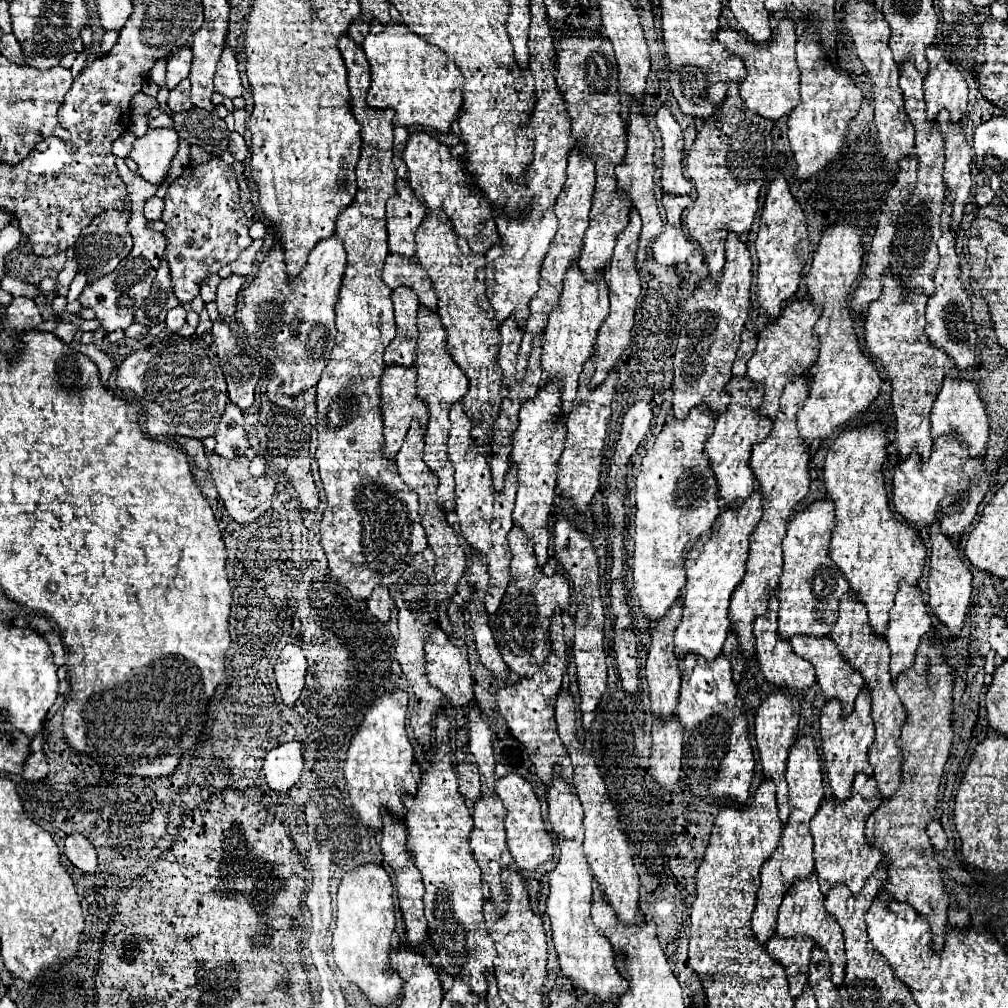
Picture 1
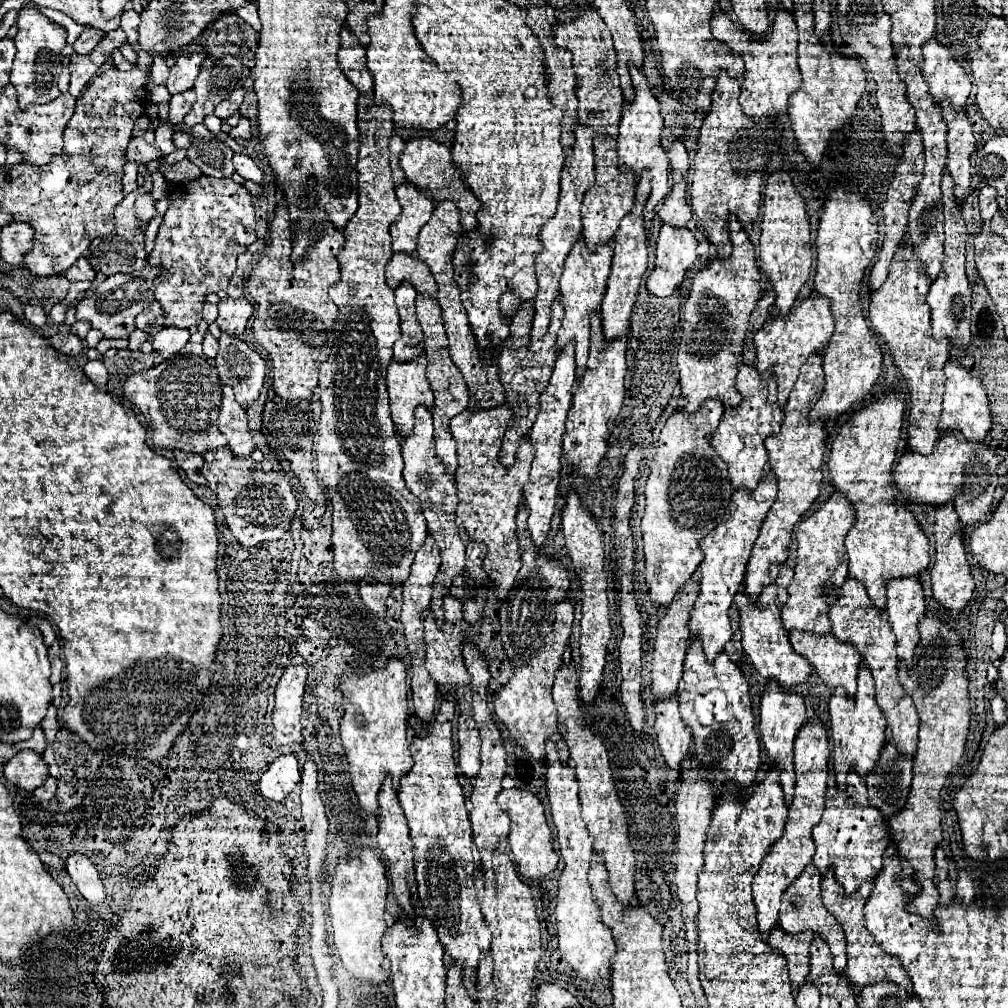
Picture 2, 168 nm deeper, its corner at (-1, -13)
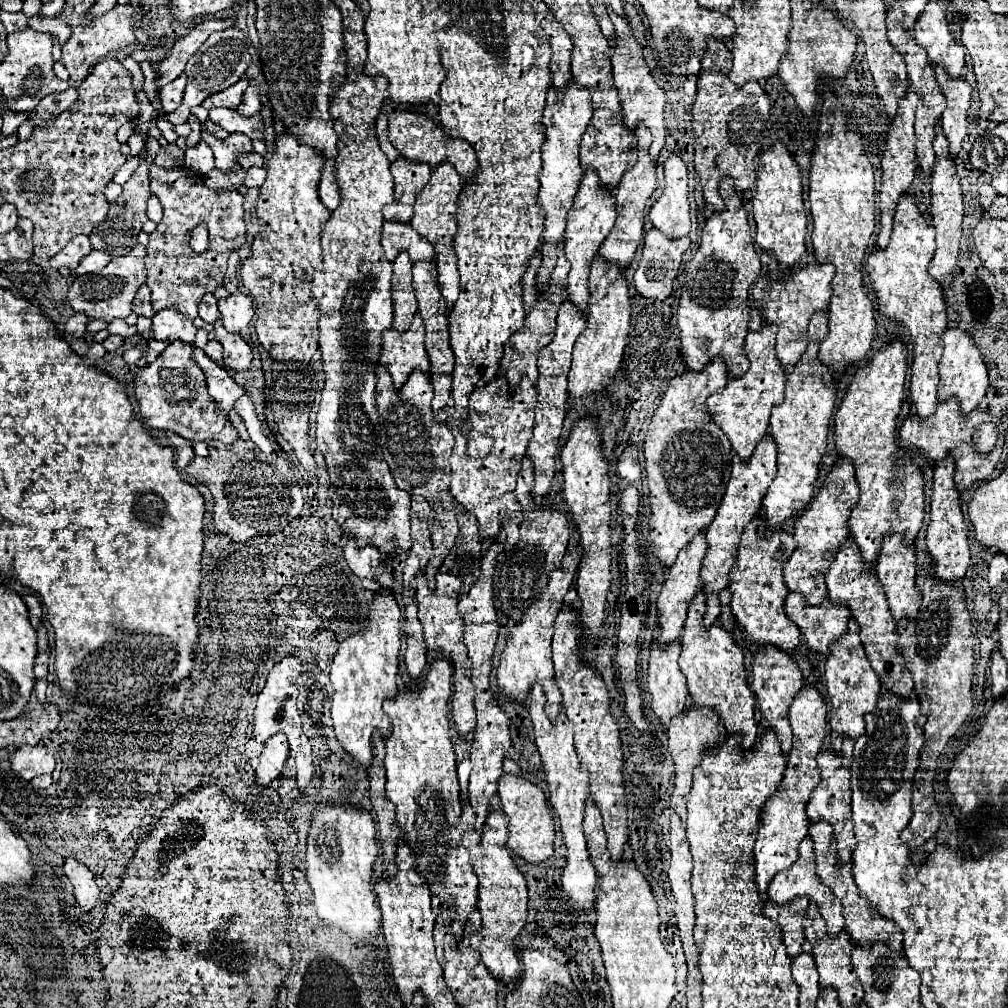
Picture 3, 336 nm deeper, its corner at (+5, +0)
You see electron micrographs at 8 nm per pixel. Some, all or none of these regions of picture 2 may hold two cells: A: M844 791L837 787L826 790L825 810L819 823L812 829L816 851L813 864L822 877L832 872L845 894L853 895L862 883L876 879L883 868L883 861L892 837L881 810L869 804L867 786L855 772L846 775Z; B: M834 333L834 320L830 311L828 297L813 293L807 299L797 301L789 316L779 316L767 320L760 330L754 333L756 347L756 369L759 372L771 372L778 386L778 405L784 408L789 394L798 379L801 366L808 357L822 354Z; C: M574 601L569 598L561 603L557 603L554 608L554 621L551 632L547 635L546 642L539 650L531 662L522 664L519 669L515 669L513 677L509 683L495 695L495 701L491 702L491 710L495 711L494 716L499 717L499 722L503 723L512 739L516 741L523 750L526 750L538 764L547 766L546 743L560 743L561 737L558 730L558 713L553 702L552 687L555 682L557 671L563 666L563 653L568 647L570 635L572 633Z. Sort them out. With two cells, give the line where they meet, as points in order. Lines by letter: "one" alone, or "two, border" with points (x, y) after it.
A: one
B: one
C: one

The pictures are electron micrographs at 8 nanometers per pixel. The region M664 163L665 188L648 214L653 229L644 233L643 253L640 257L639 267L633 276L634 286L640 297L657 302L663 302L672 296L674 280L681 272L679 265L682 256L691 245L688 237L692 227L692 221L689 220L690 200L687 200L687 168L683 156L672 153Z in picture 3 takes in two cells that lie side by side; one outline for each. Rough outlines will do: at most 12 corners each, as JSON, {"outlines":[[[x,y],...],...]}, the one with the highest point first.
{"outlines":[[[664,163],[665,188],[648,218],[671,240],[689,237],[686,164]],[[645,231],[633,276],[640,297],[672,296],[688,237]]]}

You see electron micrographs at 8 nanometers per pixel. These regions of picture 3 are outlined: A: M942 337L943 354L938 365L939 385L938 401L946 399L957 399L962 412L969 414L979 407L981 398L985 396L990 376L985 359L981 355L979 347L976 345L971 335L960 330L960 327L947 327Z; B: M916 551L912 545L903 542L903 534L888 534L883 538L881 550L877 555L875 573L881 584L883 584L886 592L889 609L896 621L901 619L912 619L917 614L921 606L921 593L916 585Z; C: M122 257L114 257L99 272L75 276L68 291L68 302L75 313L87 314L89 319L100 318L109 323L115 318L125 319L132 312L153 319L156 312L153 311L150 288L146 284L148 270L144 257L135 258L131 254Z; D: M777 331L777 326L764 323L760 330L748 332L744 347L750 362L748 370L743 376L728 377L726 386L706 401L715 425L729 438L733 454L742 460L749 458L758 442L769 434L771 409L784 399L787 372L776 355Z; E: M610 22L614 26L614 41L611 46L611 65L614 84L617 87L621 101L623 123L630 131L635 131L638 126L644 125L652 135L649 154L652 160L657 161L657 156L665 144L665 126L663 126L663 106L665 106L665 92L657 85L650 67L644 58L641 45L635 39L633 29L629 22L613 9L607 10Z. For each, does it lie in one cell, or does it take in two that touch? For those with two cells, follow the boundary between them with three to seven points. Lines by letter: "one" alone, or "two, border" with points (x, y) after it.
A: one
B: one
C: two, border (145, 283), (134, 293), (131, 301), (132, 311)
D: one
E: one

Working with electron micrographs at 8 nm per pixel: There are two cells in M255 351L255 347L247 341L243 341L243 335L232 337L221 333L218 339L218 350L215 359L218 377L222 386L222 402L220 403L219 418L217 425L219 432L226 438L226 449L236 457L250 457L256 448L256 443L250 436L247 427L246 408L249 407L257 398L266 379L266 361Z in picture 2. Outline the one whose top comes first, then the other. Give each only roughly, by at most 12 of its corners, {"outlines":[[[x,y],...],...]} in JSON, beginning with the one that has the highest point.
{"outlines":[[[221,333],[215,359],[222,385],[249,407],[266,379],[255,347]],[[224,384],[217,425],[226,449],[250,457],[246,408]]]}

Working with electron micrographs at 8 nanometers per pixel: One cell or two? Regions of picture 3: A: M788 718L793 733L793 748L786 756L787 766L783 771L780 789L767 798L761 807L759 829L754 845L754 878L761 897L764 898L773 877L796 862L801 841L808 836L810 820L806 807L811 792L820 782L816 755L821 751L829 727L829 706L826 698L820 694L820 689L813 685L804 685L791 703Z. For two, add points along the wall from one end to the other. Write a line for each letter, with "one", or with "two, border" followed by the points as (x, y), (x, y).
A: one

